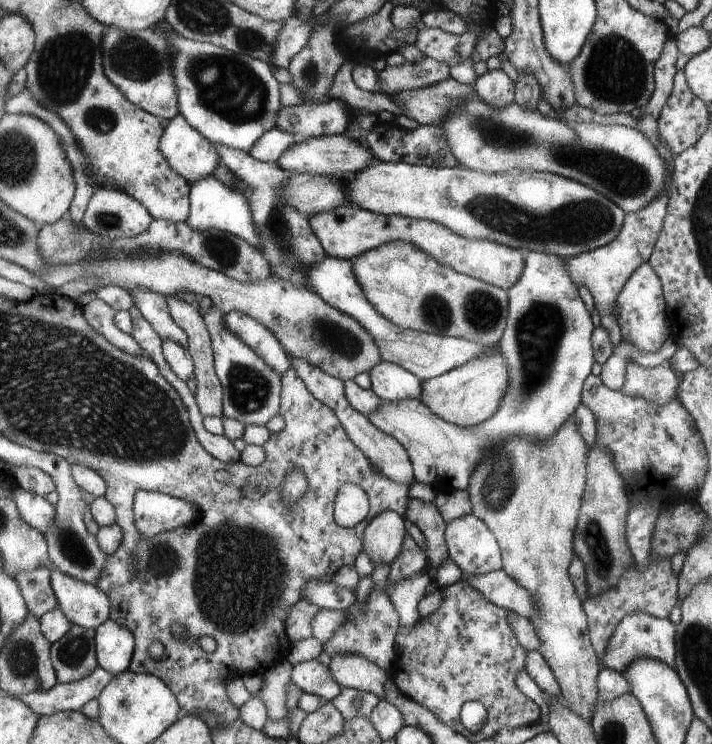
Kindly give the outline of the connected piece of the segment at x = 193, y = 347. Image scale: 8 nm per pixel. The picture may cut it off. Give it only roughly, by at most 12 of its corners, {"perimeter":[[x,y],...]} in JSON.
{"perimeter":[[166,295],[189,337],[196,395],[204,417],[221,417],[224,387],[213,339],[190,303]]}

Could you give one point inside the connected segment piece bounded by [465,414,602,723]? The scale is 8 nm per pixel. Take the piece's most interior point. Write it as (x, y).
(529, 493)

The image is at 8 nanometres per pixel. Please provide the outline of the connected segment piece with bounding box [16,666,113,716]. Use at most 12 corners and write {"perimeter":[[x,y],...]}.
{"perimeter":[[98,666],[80,681],[19,697],[39,715],[78,711],[113,674]]}

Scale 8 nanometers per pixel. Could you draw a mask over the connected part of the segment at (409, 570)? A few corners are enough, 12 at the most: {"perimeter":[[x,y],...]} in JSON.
{"perimeter":[[406,533],[387,582],[425,570],[427,556]]}

